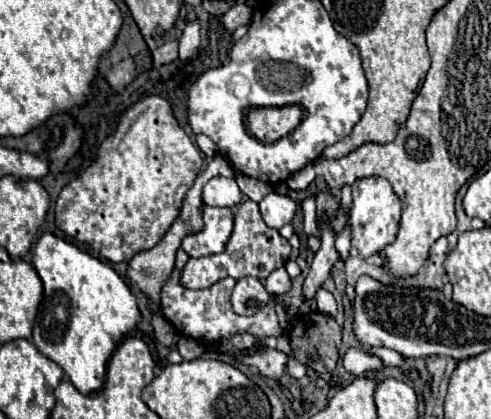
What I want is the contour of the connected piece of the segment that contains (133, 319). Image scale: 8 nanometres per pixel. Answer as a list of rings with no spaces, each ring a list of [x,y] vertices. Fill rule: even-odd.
[[[51,233],[39,237],[33,251],[33,267],[43,281],[43,301],[31,341],[65,371],[65,377],[77,391],[85,395],[97,393],[105,383],[107,363],[115,347],[133,333],[141,321],[135,295],[107,263]]]

